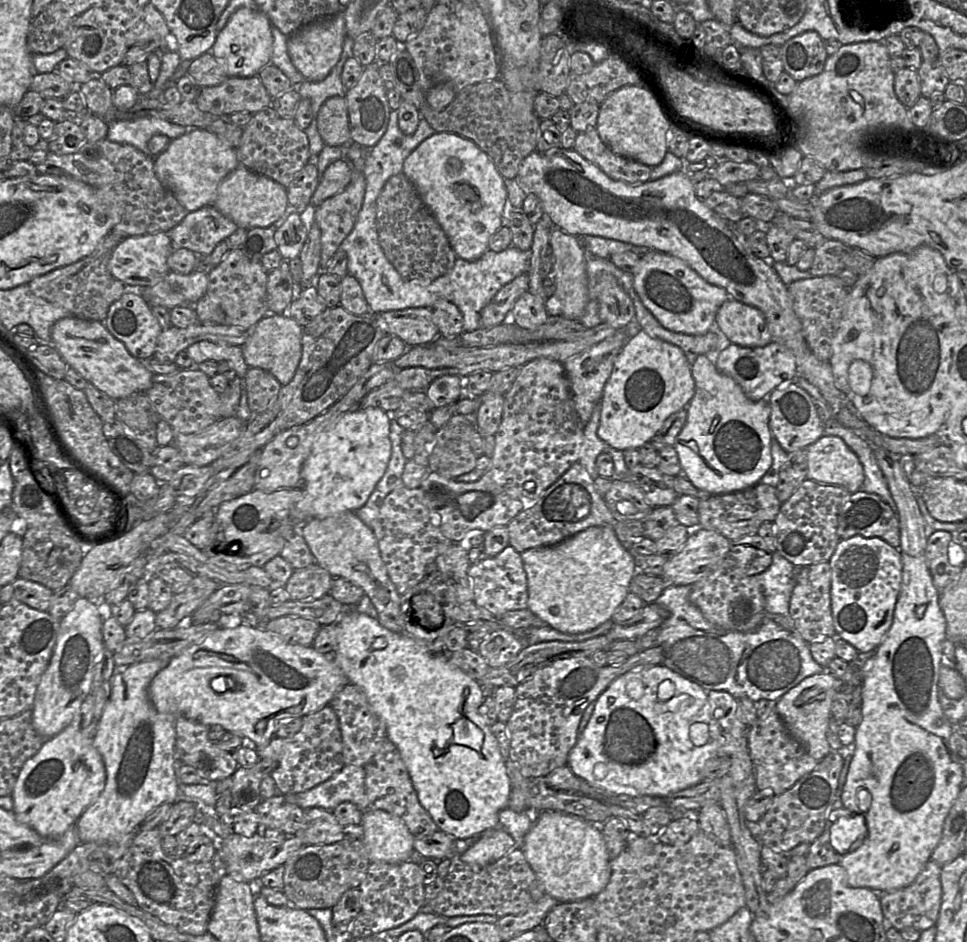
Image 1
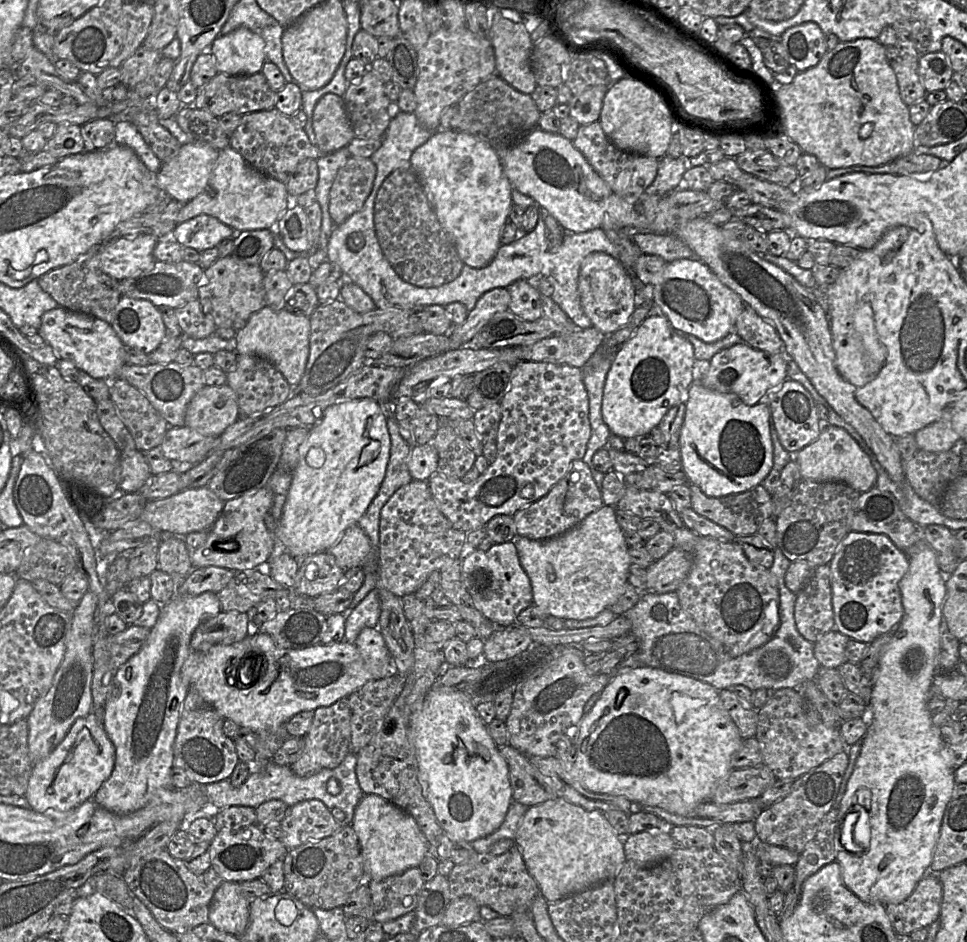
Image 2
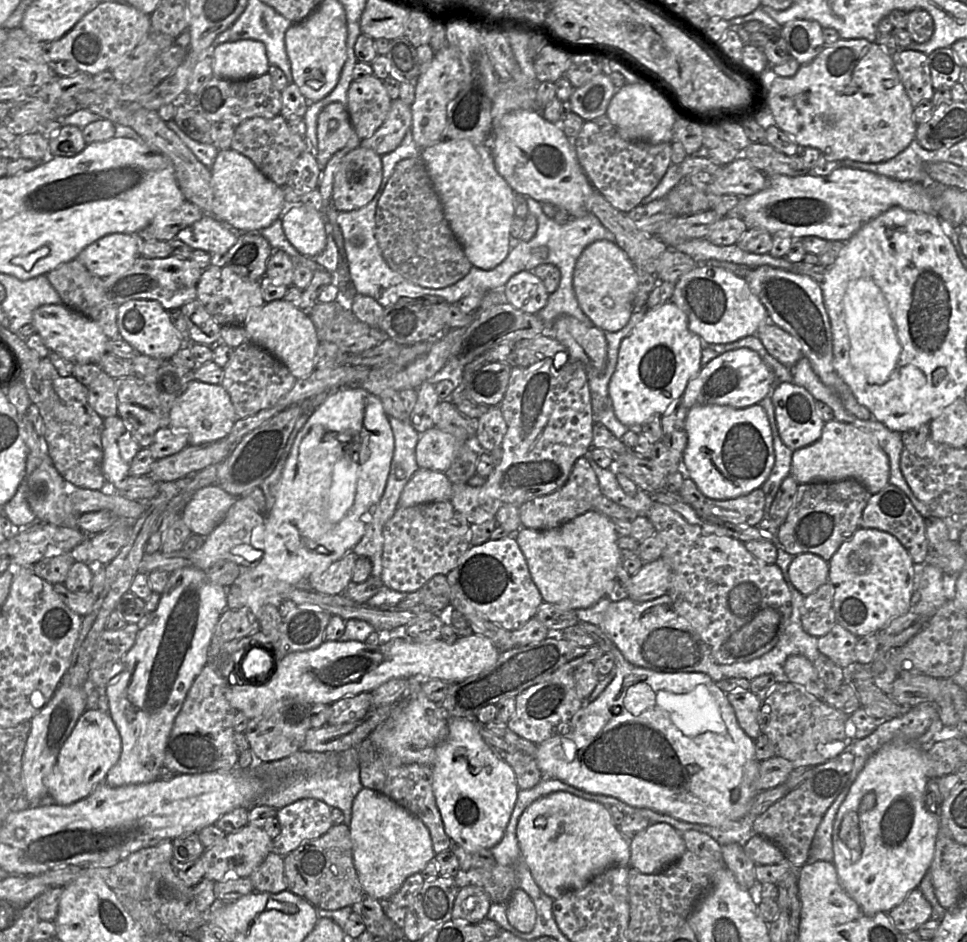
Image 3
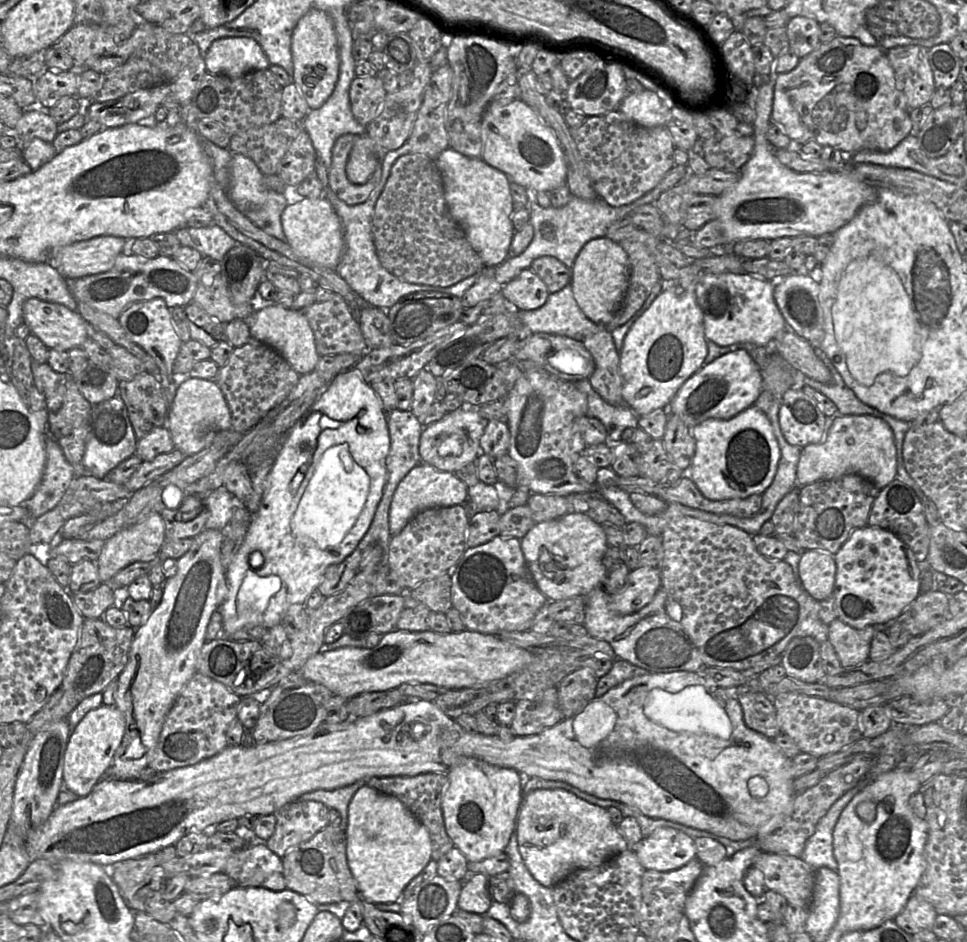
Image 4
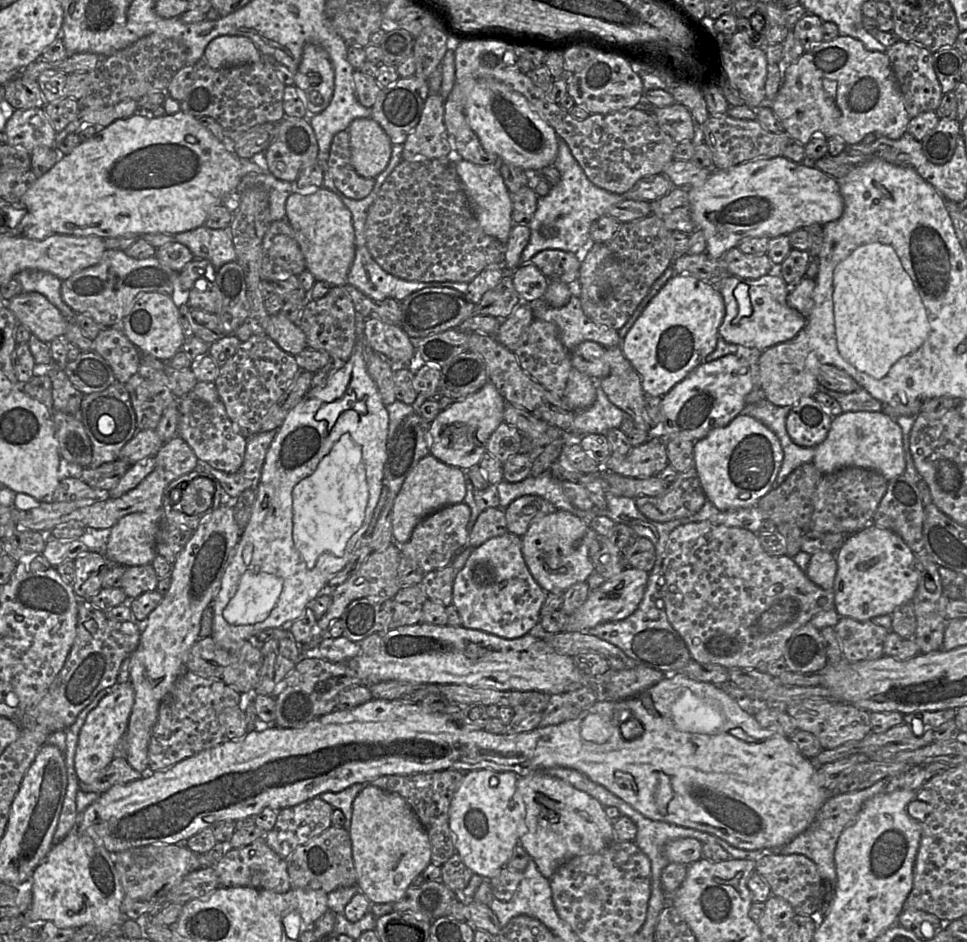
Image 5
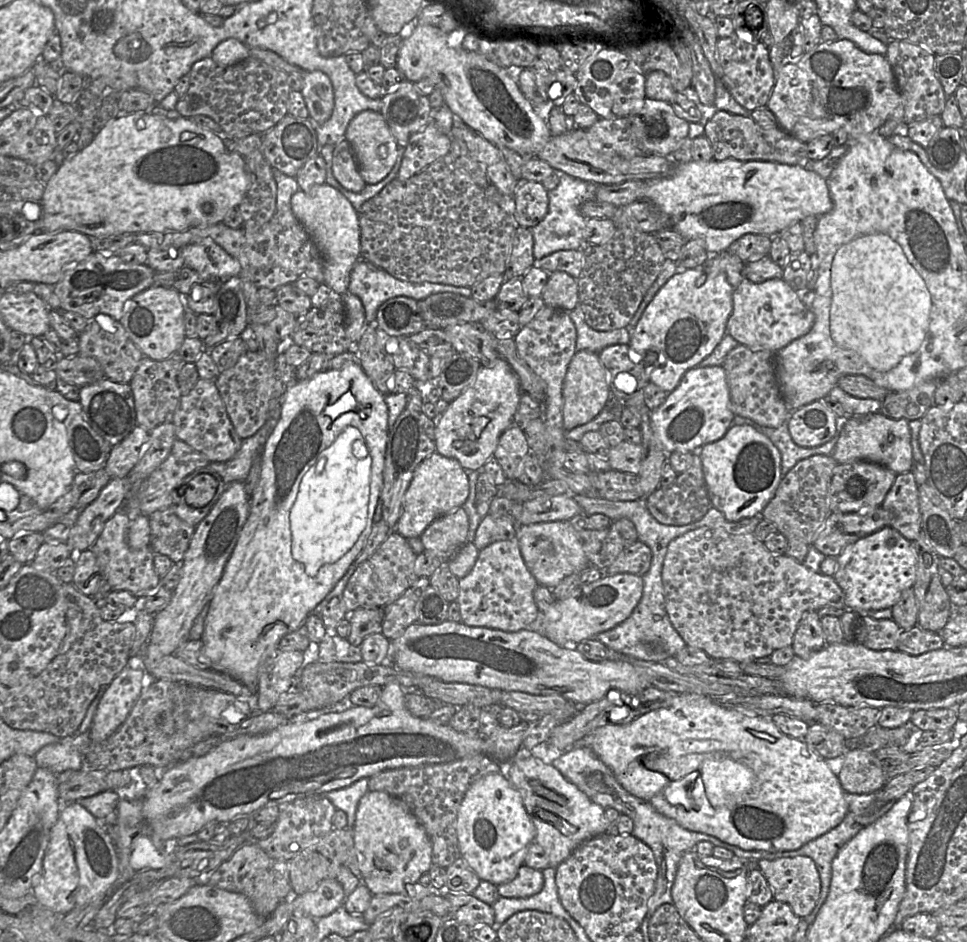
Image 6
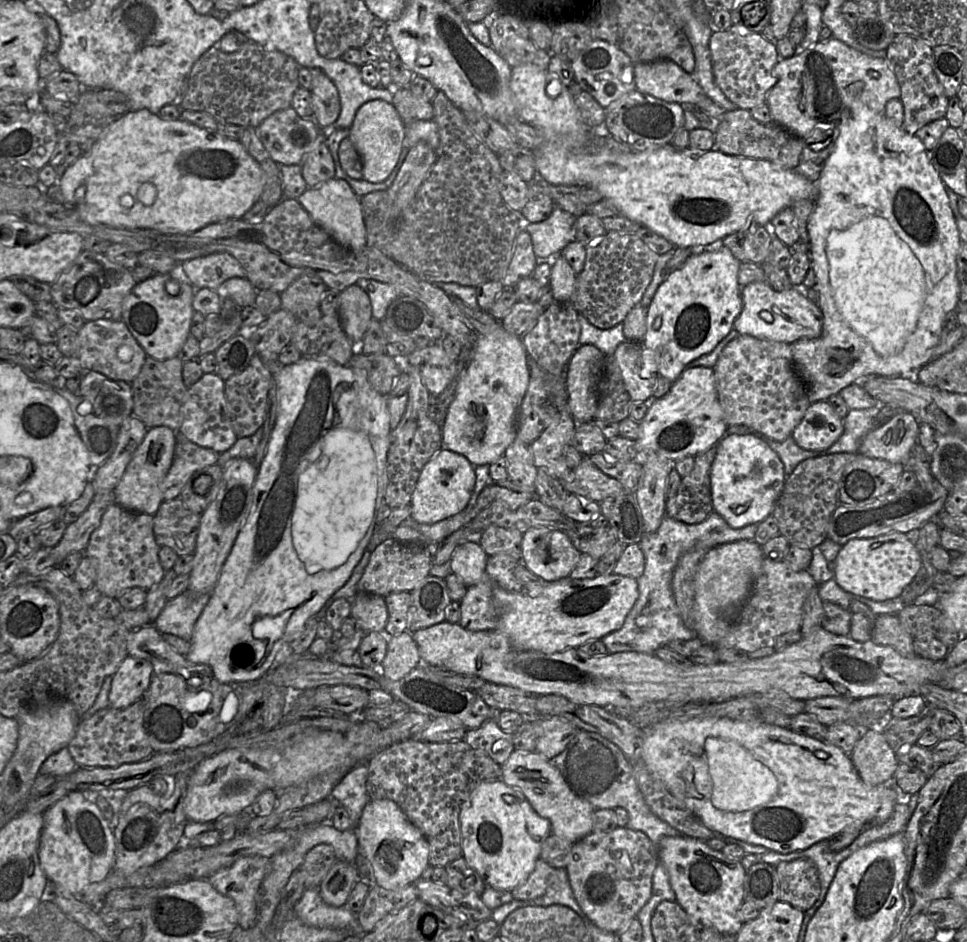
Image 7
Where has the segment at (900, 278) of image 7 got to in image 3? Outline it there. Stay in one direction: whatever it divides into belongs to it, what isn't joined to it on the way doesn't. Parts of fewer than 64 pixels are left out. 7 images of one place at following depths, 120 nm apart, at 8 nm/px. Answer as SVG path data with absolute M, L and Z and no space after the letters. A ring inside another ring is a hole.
M870 280L852 281L844 297L844 313L853 367L864 373L869 384L884 384L897 365L901 345L881 290Z

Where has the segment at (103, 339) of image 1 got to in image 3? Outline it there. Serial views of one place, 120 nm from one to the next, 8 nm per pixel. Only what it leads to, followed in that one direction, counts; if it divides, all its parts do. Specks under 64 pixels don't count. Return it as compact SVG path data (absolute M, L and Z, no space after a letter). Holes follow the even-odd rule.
M48 304L36 308L33 311L32 324L50 352L56 352L73 363L98 364L101 357L107 353L109 339L101 327L92 319L64 304Z

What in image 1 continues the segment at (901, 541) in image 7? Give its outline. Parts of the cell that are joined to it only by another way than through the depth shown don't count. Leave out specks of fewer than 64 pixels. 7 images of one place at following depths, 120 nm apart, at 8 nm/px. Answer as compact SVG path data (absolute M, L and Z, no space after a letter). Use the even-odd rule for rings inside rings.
M856 535L840 540L829 563L835 637L844 639L861 653L875 652L894 620L903 580L900 550L881 538Z

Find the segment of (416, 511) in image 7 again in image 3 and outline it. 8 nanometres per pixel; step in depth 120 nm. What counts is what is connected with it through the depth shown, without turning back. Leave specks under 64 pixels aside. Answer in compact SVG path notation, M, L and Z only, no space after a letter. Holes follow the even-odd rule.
M418 469L405 485L399 500L399 507L449 501L452 483L443 472Z

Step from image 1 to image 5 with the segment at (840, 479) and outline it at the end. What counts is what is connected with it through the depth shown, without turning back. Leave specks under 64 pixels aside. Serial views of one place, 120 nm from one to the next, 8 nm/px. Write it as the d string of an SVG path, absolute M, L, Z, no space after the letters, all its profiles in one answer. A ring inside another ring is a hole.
M843 412L833 417L826 439L815 447L812 463L823 474L847 467L880 473L890 481L905 473L906 460L901 427L895 419L881 412Z

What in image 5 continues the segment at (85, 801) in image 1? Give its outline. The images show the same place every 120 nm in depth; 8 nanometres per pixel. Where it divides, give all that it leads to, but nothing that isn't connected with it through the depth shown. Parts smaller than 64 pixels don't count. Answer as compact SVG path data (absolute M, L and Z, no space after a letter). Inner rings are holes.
M116 683L111 691L92 709L79 732L74 768L79 783L104 769L115 758L115 749L126 733L128 719L134 704L134 689L131 683Z

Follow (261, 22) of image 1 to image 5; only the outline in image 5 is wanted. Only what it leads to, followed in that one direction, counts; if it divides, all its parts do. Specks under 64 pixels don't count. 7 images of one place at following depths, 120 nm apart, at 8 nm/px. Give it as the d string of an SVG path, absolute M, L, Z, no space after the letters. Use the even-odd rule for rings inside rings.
M223 35L206 47L203 58L212 69L222 69L262 61L262 54L245 36Z

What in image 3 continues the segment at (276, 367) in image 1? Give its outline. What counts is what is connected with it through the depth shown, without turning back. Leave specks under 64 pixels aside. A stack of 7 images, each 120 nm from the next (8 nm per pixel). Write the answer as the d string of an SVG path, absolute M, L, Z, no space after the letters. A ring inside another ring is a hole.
M284 300L264 303L251 313L244 324L248 342L254 343L274 355L296 379L309 376L315 370L315 356L319 340L307 311L298 309Z

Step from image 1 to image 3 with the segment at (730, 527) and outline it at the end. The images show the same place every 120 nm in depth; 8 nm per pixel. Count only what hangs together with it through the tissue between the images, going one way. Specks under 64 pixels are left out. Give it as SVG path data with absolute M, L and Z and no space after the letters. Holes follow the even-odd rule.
M686 477L678 494L703 518L714 523L753 527L765 517L762 488L737 498L714 500L703 495L694 481Z

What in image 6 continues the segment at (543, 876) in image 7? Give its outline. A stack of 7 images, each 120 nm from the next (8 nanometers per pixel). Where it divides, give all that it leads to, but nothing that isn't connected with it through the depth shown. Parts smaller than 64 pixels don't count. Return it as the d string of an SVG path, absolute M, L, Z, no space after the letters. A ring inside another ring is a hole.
M522 865L510 882L497 886L501 897L528 898L538 894L544 886L542 871Z

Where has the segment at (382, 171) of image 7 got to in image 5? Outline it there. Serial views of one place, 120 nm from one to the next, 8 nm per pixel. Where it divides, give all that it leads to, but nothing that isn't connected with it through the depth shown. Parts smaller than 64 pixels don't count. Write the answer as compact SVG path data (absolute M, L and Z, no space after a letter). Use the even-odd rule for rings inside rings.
M372 118L354 119L347 131L350 136L351 163L355 171L364 178L376 178L388 165L392 154L392 143L384 129Z

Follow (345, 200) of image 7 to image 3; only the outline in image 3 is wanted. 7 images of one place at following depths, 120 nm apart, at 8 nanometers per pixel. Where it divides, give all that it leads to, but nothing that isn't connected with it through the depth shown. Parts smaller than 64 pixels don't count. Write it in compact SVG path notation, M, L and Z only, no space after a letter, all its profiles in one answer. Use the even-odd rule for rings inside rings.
M298 203L282 217L282 228L291 245L306 257L319 255L326 247L326 218L322 211Z

